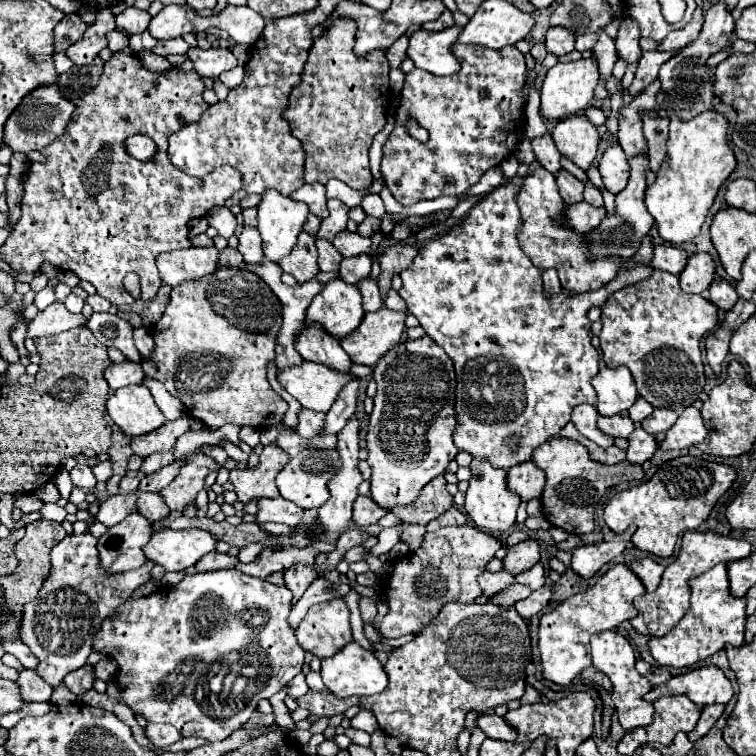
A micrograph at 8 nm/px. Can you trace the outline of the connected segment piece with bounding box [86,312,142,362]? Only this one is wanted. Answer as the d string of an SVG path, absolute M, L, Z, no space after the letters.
M94 312L86 326L92 330L92 334L96 336L98 342L102 342L104 346L114 346L118 348L130 362L140 362L140 354L134 346L132 340L132 324L116 314L110 312Z

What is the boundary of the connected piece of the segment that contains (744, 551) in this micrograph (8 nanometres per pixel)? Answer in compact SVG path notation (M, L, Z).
M688 532L688 534L684 534L682 548L680 548L676 560L666 566L662 580L660 580L660 586L652 594L644 594L644 596L638 596L634 600L634 608L638 610L638 616L634 616L630 620L630 624L640 634L648 634L648 636L668 634L684 618L684 614L690 608L690 586L688 586L688 582L692 578L708 572L712 566L716 566L720 562L740 560L740 558L746 558L750 552L752 552L752 546L746 540L726 538L726 536L720 536L714 532Z

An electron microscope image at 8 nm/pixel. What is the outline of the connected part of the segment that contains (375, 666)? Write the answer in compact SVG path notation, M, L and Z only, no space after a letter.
M356 640L348 642L332 658L324 658L320 672L322 672L322 680L324 680L326 688L332 694L336 694L338 698L346 698L346 696L372 696L372 694L382 692L388 686L388 678L386 678L386 672L382 668L382 664L374 658L374 654L370 650L362 648Z

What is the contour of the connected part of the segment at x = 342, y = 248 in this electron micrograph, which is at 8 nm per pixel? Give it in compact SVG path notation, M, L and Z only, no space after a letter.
M340 232L336 234L336 238L332 240L334 248L344 256L344 258L352 258L352 256L360 256L360 254L370 254L370 246L372 246L372 240L370 238L364 238L356 232Z

